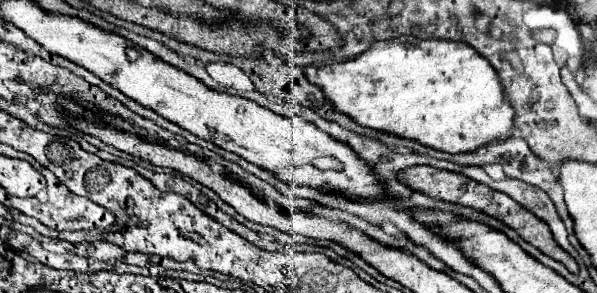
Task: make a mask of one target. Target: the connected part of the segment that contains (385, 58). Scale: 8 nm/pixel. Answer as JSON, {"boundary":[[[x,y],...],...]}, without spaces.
{"boundary":[[[398,38],[384,42],[374,40],[366,52],[354,58],[320,66],[310,64],[304,66],[304,74],[308,82],[316,84],[324,92],[326,100],[338,112],[344,112],[360,126],[418,140],[424,146],[432,146],[450,154],[476,150],[476,146],[488,144],[494,138],[508,138],[512,134],[510,128],[514,110],[502,92],[500,78],[490,62],[464,42],[428,38],[420,40],[418,46],[402,46]]]}

